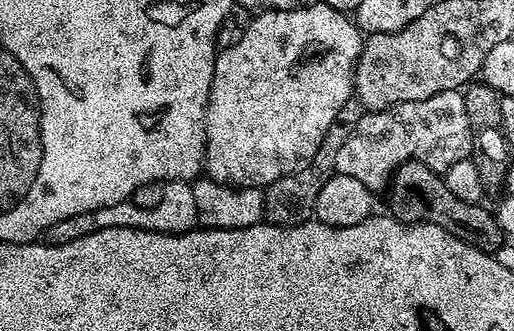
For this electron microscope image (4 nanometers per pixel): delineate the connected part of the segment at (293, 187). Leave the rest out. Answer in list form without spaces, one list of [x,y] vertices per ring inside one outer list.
[[[350,99],[339,107],[337,121],[327,127],[327,135],[323,135],[323,143],[319,143],[319,151],[300,169],[280,177],[275,183],[264,186],[265,216],[264,220],[270,225],[302,225],[304,221],[314,220],[316,199],[323,185],[335,174],[335,155],[339,155],[339,147],[347,139],[347,135],[359,123],[363,116],[363,106],[360,101]]]

